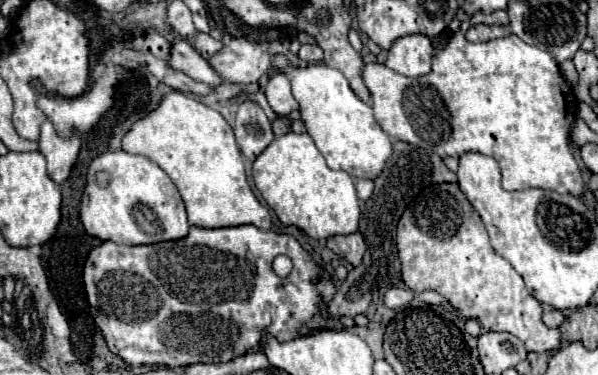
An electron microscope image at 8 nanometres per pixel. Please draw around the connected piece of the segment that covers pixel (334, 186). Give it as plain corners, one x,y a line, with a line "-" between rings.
287,133
275,139
253,163
253,181
283,225
303,229
313,239
357,231
359,199
349,173
331,171
309,133

